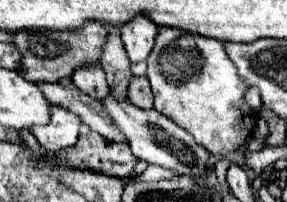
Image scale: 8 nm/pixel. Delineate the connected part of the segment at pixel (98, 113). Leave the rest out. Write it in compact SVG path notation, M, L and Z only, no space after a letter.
M63 78L59 82L35 82L35 86L45 94L51 104L55 102L59 106L67 106L67 110L73 110L77 116L81 116L83 122L97 130L101 136L113 142L125 142L125 138L121 138L121 134L117 134L117 130L109 126L109 118L105 118L101 102L79 90L69 78Z

